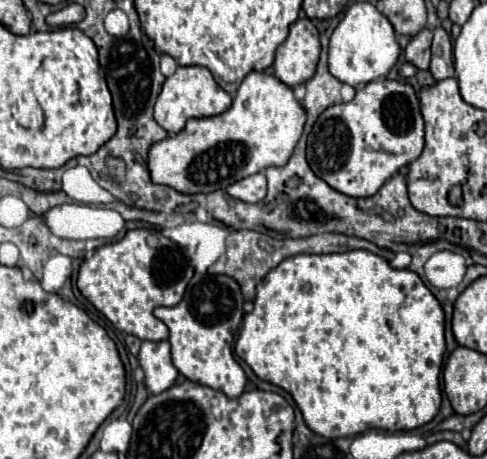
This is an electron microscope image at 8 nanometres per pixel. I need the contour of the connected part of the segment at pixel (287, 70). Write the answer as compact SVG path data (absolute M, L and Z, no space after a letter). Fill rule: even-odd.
M304 17L290 25L286 41L276 49L274 73L280 81L290 87L306 83L316 69L320 53L318 29L314 23Z

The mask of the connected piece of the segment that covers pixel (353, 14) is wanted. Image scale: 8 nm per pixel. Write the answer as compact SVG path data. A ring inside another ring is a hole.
M370 1L364 3L352 3L338 27L334 29L330 37L330 51L328 51L328 65L330 73L338 77L342 83L348 83L352 87L370 83L374 79L386 77L390 69L396 65L398 55L400 55L400 43L396 39L392 23L378 11L376 5Z

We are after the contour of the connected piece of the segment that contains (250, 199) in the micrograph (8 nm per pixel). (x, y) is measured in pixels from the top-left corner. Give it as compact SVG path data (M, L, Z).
M264 173L244 177L236 183L232 183L226 191L234 199L240 199L246 203L258 203L258 201L262 201L262 197L266 197L266 177L264 177Z

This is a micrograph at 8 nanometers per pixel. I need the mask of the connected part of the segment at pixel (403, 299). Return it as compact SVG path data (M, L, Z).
M356 249L356 251L344 251L344 253L330 253L330 255L294 255L284 259L276 269L272 269L262 283L256 287L256 299L254 299L254 309L252 313L244 315L242 321L242 331L235 342L234 351L240 359L244 359L252 371L264 379L270 381L284 391L288 391L298 409L304 415L306 425L328 439L338 439L338 437L350 437L364 433L368 429L382 429L382 431L412 431L416 427L422 427L430 423L436 413L440 411L440 369L442 369L442 359L446 351L446 341L444 341L444 311L438 299L430 293L430 289L422 283L422 279L410 271L410 269L394 269L390 263L374 255L366 249Z

